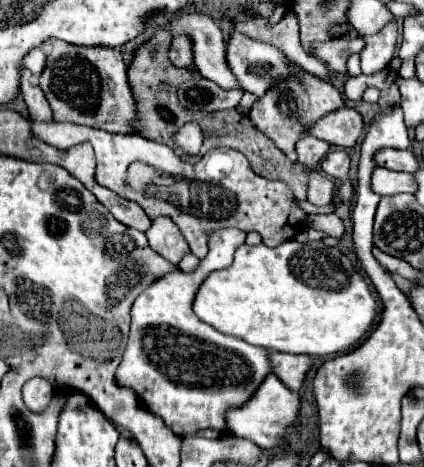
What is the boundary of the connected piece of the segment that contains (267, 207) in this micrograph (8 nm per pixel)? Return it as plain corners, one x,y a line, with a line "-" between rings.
57,121
33,123
31,129
35,137
55,149
69,149
85,141
91,143
97,157
97,181
123,199
139,203
149,219
155,219
157,215
171,217
185,235
191,253
199,259
203,259
209,251
207,235
211,231
229,227
237,227
245,233
257,231
267,247
277,247
279,243
295,237
305,225
307,213
299,207
289,185
259,177
251,171
247,159
235,149
227,149
227,155
233,161
231,171
227,171
223,179
211,179
207,173
209,155
197,163
185,163
171,147
149,141
141,135
117,135
103,129

